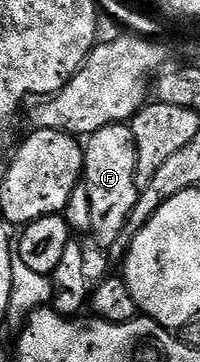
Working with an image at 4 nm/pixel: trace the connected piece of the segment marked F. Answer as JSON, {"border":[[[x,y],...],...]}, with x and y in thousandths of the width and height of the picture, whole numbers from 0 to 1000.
{"border":[[[635,340],[555,343],[435,378],[420,398],[410,503],[430,514],[450,552],[450,663],[505,691],[555,691],[570,669],[590,669],[590,646],[610,646],[610,624],[630,624],[670,580],[670,558],[690,558],[705,525],[705,511],[680,503],[680,384]]]}

